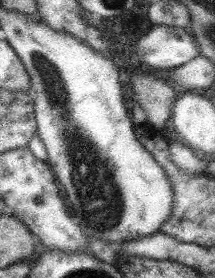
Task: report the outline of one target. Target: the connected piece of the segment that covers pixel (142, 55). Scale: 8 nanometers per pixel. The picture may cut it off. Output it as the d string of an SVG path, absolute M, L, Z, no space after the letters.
M154 25L136 41L136 54L140 64L151 68L174 69L199 56L199 47L184 28Z

